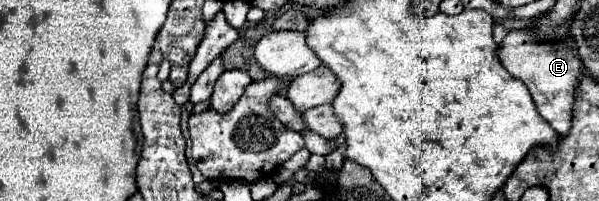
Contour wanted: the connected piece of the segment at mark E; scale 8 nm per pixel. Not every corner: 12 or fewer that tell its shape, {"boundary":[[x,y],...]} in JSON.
{"boundary":[[512,29],[500,61],[538,113],[568,135],[582,59]]}

